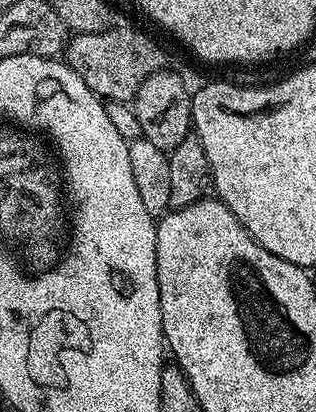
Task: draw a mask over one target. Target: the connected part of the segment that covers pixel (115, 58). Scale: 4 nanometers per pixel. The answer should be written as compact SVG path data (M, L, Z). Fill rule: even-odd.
M122 26L119 30L107 28L91 34L74 34L67 41L64 51L66 65L72 67L92 88L92 92L103 100L133 103L136 92L148 76L167 65L162 50L142 30L129 30Z

